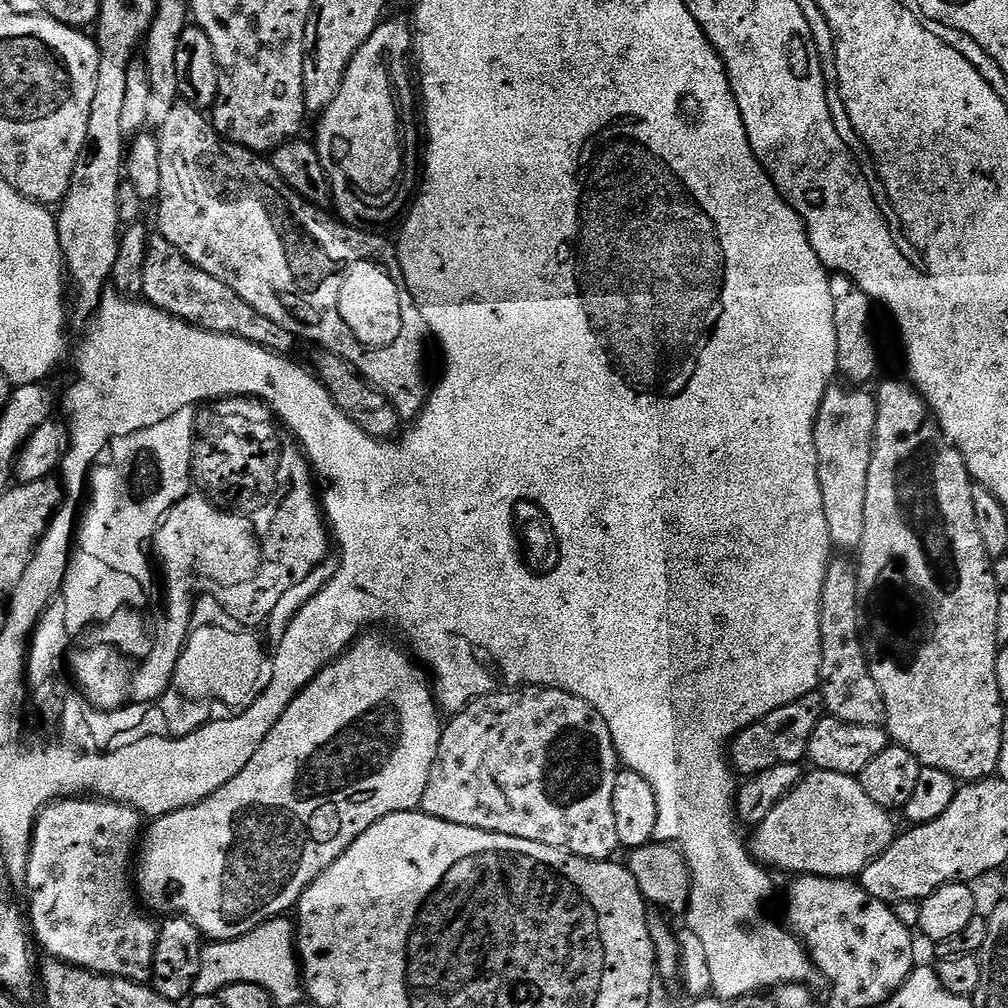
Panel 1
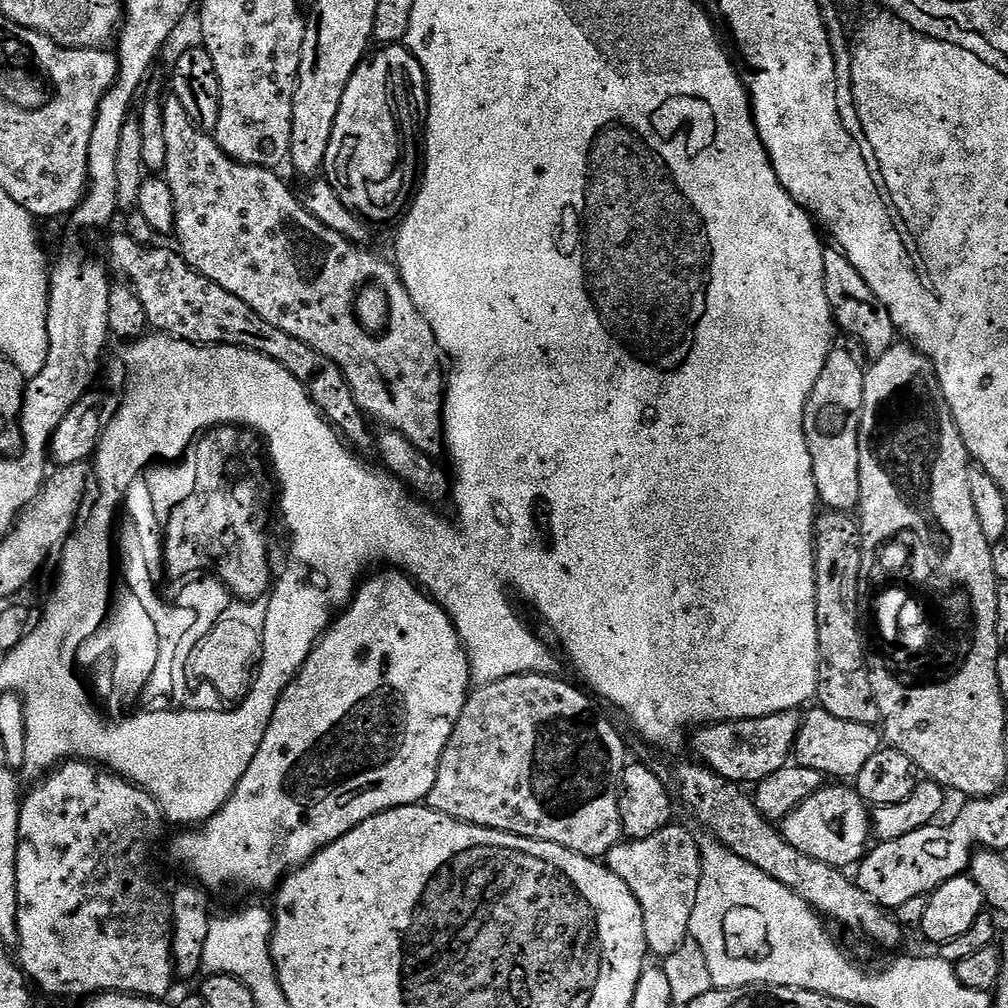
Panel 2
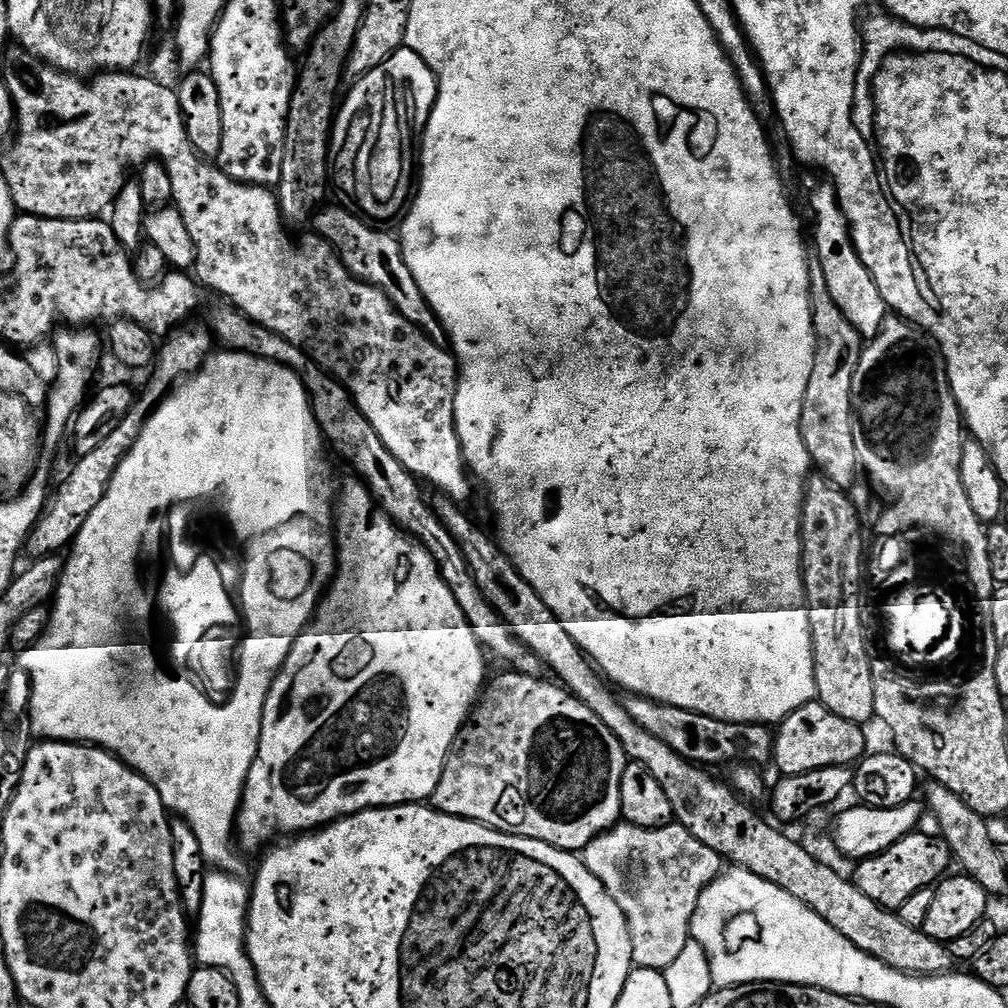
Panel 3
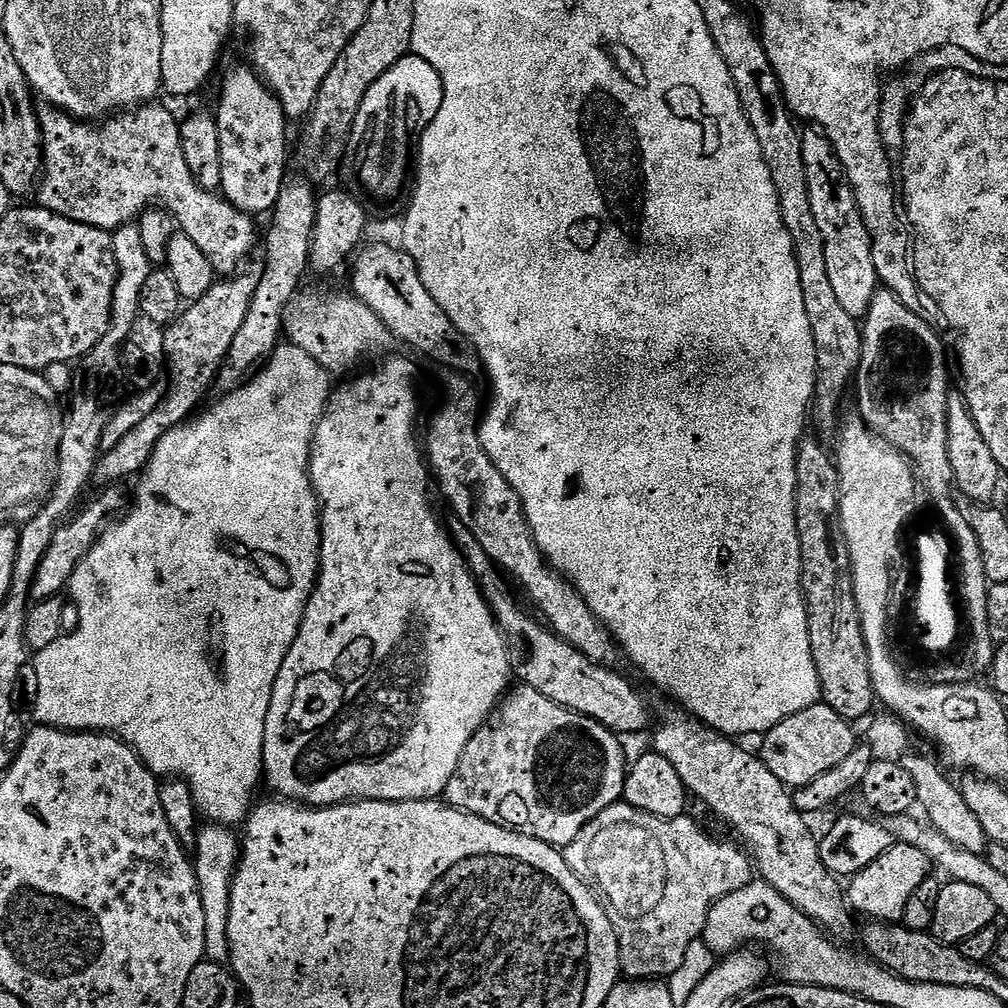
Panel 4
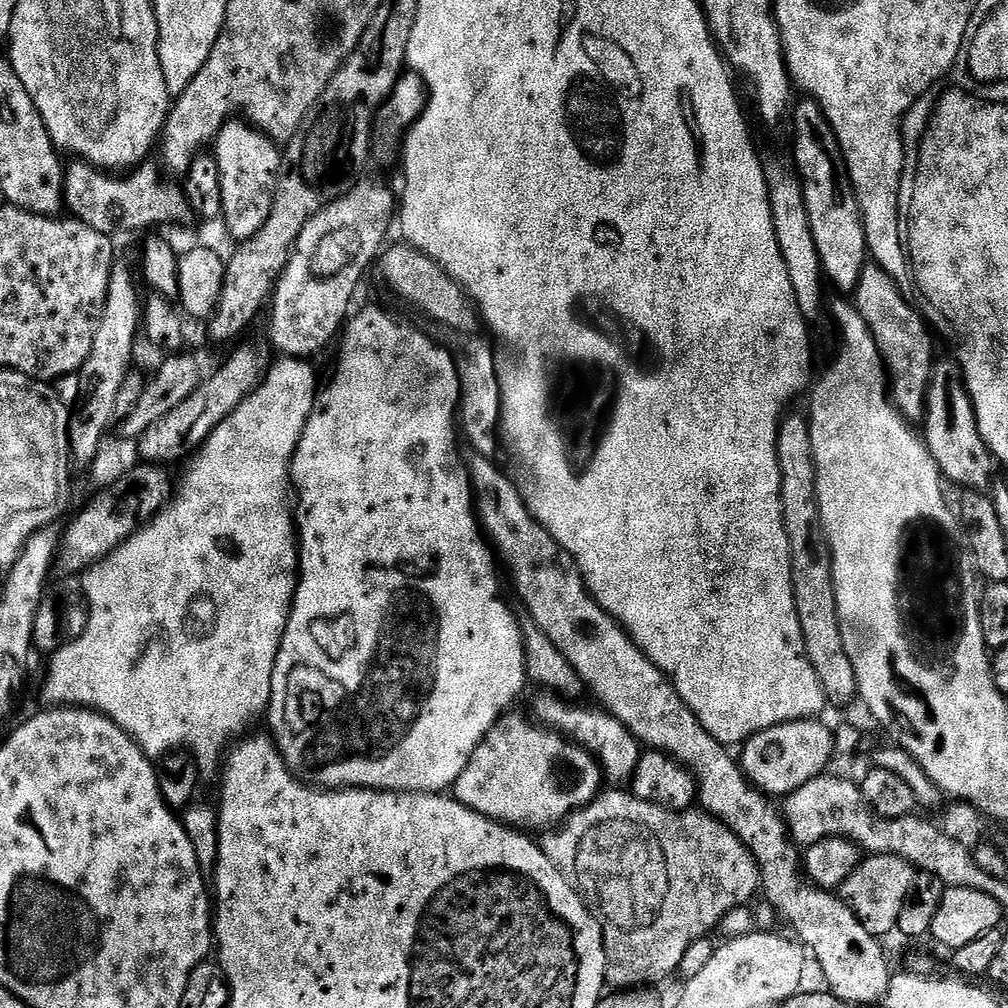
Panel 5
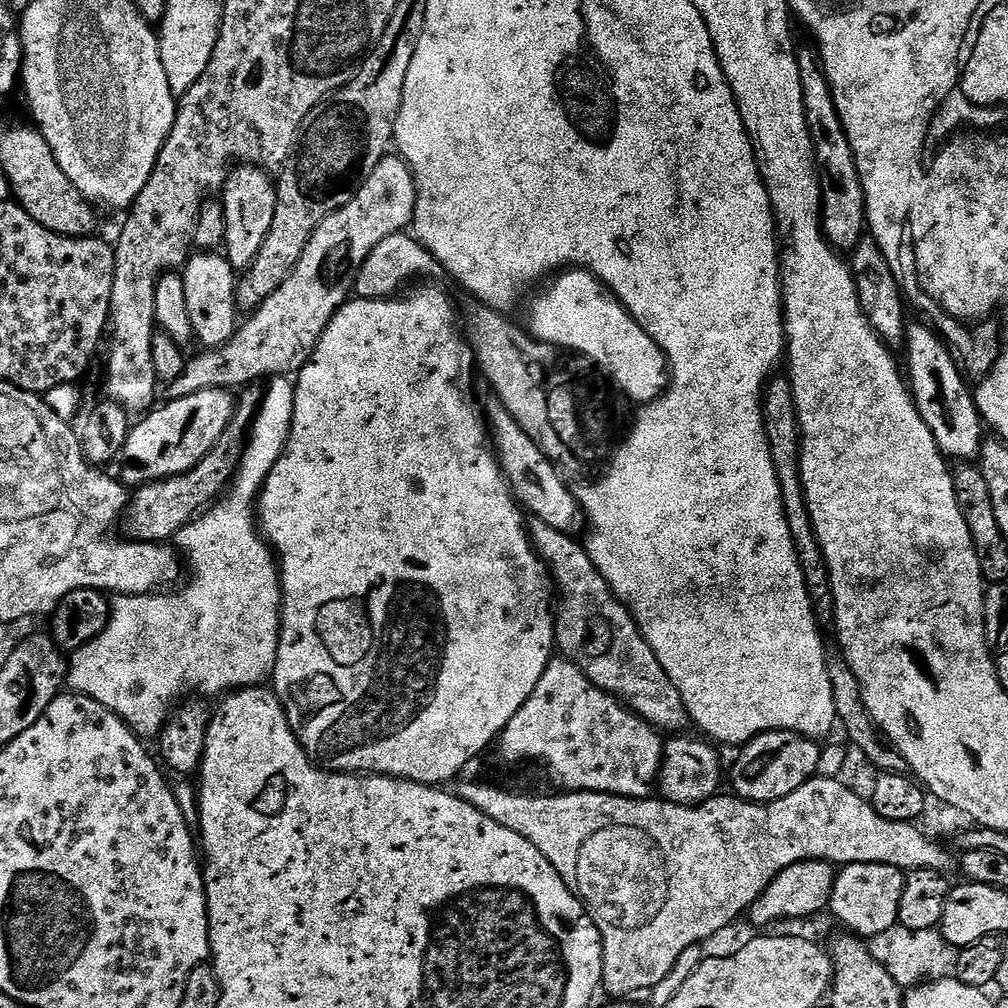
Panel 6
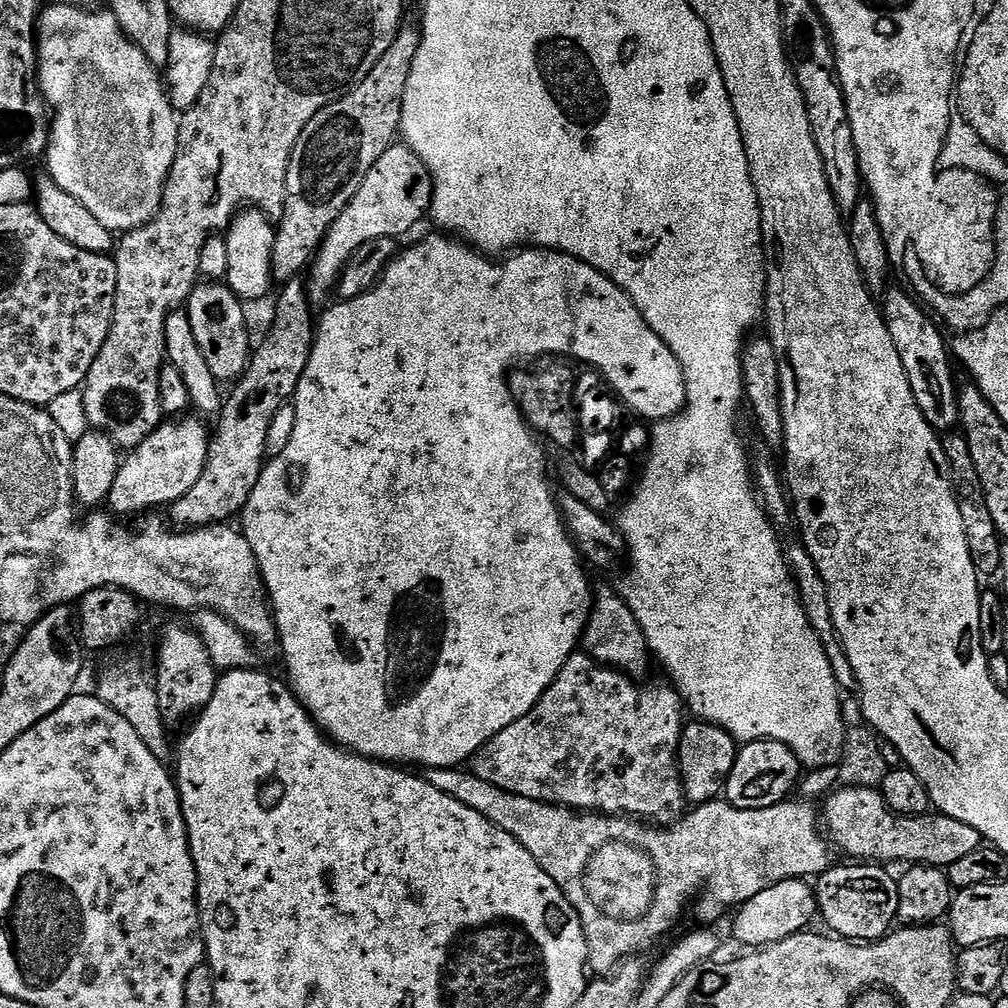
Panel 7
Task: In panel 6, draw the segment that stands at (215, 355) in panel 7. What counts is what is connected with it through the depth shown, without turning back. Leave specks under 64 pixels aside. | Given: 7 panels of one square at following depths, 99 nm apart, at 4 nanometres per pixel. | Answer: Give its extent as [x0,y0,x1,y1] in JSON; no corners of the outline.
[182,251,238,349]

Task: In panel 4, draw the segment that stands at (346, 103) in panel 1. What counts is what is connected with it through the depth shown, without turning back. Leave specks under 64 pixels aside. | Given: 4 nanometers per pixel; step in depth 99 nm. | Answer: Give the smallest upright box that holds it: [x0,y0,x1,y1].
[346,54,444,217]

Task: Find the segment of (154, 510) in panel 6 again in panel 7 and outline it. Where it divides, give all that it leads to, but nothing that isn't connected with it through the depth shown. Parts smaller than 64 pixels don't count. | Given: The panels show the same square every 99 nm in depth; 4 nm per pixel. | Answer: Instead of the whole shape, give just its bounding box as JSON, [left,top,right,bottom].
[170,280,314,529]

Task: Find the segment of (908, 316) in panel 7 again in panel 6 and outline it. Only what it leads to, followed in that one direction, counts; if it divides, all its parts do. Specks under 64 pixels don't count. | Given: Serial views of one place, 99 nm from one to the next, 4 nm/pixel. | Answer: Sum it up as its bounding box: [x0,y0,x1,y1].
[906,323,986,462]

